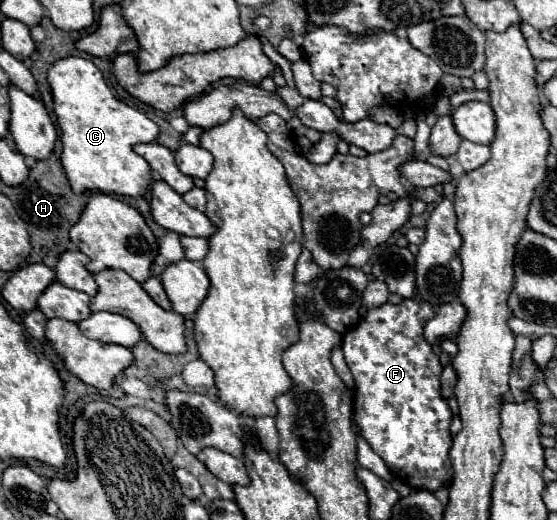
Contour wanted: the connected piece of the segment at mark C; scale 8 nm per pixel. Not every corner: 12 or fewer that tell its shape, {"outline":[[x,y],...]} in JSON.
{"outline":[[87,58],[47,80],[75,192],[145,196],[159,128]]}

